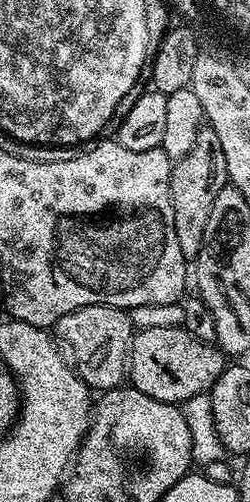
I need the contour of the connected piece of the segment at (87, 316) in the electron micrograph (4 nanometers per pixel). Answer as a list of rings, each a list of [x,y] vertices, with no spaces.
[[[112,305],[81,307],[77,311],[69,311],[69,315],[61,315],[61,319],[53,326],[53,333],[65,346],[75,372],[88,389],[106,391],[118,389],[124,384],[128,376],[127,357],[131,353],[133,336],[128,310],[118,309]]]

